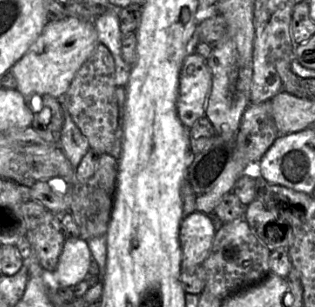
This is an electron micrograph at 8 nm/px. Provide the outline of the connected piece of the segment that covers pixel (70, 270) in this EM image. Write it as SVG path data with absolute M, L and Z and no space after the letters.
M81 237L65 238L53 279L62 286L73 286L85 279L91 260L87 240Z

